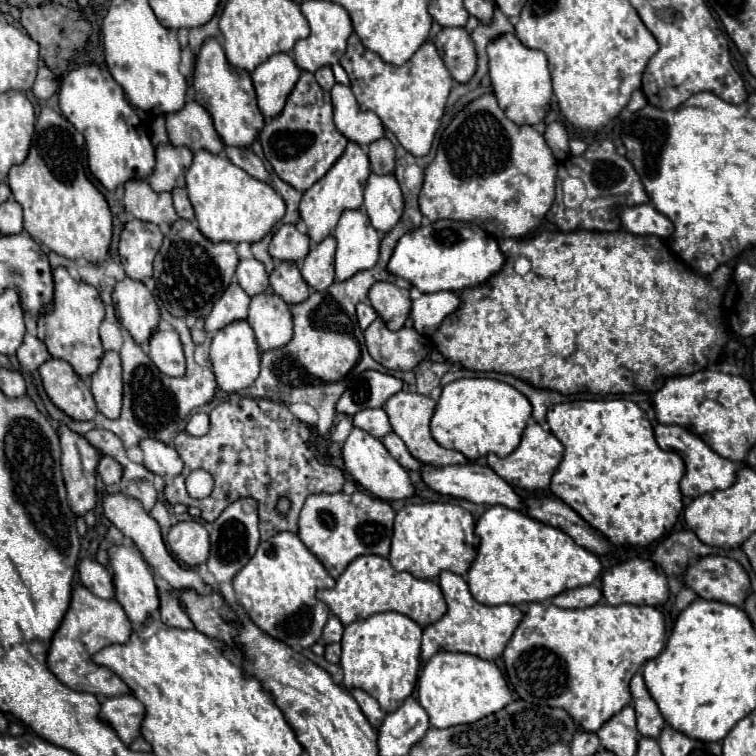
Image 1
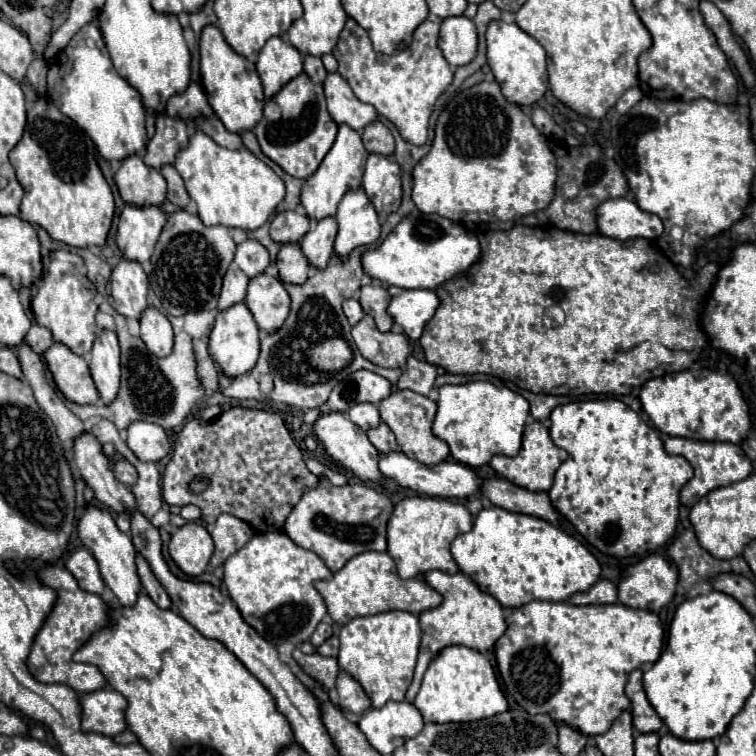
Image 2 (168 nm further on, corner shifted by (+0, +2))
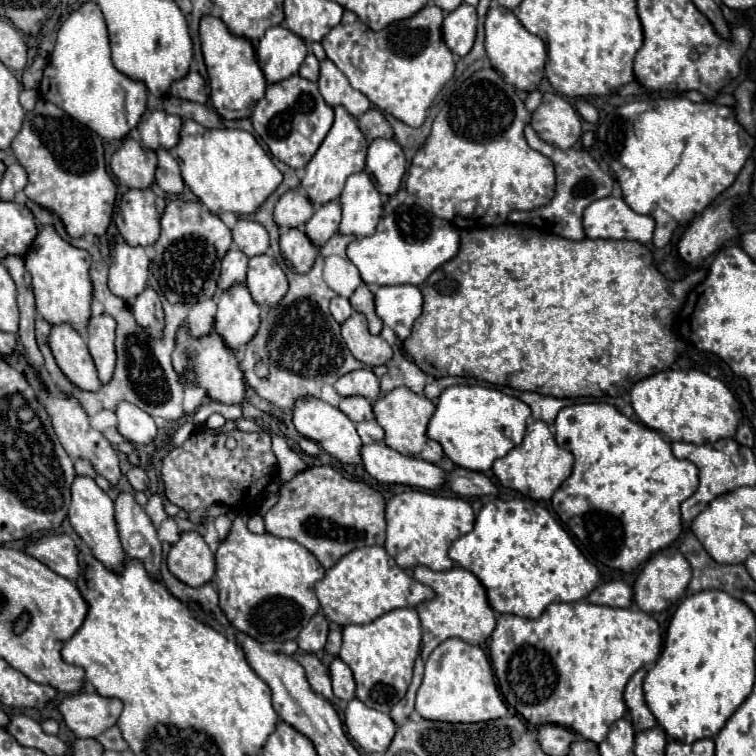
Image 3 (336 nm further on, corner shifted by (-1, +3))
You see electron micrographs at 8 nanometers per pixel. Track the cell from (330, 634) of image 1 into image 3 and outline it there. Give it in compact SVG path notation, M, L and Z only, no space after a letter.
M317 612L299 632L297 644L305 652L319 652L327 642L327 634L329 634L329 622L321 612Z

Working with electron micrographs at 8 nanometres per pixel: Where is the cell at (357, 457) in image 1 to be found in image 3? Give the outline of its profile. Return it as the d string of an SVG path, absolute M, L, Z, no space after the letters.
M299 398L295 402L295 408L293 408L293 426L299 434L303 434L305 438L309 440L315 440L321 444L321 448L325 452L329 452L331 456L339 458L341 462L347 462L347 464L359 464L359 436L357 436L357 430L355 430L355 424L335 406L319 400L319 398Z

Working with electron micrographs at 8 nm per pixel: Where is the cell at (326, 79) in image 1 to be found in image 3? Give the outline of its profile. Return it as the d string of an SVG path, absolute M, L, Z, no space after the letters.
M309 52L307 58L303 60L303 64L299 68L299 76L307 78L307 80L313 80L313 82L319 78L319 60L315 58L313 52Z

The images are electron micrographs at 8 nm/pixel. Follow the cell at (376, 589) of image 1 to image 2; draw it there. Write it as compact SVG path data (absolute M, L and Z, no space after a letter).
M366 551L352 557L340 571L328 581L314 581L314 587L324 597L328 615L336 625L346 625L350 619L360 615L376 615L382 611L402 609L412 615L420 615L426 609L434 609L442 603L442 595L432 589L426 581L406 579L400 581L396 575L396 565L388 553Z

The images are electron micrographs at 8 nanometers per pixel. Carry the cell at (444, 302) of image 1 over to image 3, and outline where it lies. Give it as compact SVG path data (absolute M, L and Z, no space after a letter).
M401 284L401 286L381 286L375 292L375 312L401 340L411 334L411 326L415 318L423 310L423 296L417 286Z

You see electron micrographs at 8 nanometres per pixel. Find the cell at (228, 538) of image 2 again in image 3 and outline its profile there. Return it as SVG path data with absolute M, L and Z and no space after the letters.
M223 514L223 516L217 516L215 520L213 520L213 524L215 524L215 528L217 528L217 532L219 532L219 540L223 540L223 538L227 538L227 534L229 534L229 530L231 530L231 520Z

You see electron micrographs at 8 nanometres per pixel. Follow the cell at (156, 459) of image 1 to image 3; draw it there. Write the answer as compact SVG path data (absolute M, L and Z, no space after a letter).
M119 402L115 414L117 414L117 430L125 440L139 446L153 444L157 436L157 426L145 410L137 408L131 402Z

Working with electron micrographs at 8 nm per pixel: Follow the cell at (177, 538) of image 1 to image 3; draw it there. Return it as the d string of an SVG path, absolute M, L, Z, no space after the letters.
M183 532L179 542L171 546L169 556L167 556L167 566L175 578L179 578L187 586L203 586L211 582L215 576L215 554L209 550L205 540L197 532Z

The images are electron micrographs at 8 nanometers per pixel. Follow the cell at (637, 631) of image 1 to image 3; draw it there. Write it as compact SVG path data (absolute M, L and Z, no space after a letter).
M585 600L569 604L551 604L541 618L521 618L515 614L499 614L491 634L489 654L505 700L527 720L529 726L559 724L575 730L583 738L601 744L609 726L627 714L623 690L627 680L645 664L655 662L661 654L663 638L653 616L633 608L597 606Z

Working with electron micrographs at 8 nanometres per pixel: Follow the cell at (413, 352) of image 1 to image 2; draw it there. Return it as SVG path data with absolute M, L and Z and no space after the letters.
M364 315L364 319L352 329L352 337L364 359L380 367L406 367L406 359L412 355L410 339L404 333L382 333L378 331L374 319Z

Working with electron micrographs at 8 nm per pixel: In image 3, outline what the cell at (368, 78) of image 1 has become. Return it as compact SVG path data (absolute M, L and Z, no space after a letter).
M427 4L417 14L405 20L397 20L395 24L389 24L387 30L373 32L369 26L365 26L357 14L351 10L343 12L343 18L339 26L335 26L329 34L323 36L321 46L327 52L327 58L335 62L335 66L349 78L349 84L363 92L379 110L385 110L393 114L397 120L405 122L407 126L421 126L427 114L427 108L439 94L439 90L453 78L455 72L455 58L453 52L447 48L441 36L441 22L443 22L443 10L435 4Z

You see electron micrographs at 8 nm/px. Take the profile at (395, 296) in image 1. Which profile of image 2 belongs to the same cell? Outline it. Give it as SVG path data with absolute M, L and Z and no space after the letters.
M362 287L360 289L360 305L362 309L374 317L380 331L390 331L394 319L388 315L388 305L392 301L392 295L384 287Z

